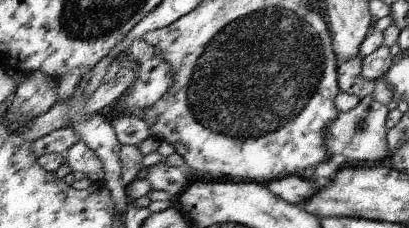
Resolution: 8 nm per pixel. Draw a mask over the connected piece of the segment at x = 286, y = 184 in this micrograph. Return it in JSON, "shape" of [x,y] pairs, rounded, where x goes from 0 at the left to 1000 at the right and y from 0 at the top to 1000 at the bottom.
{"shape":[[[694,772],[694,781],[675,781],[645,807],[650,833],[660,833],[675,868],[689,868],[704,895],[733,904],[743,895],[743,877],[753,877],[778,825],[768,816],[768,798],[738,789],[729,772]]]}

